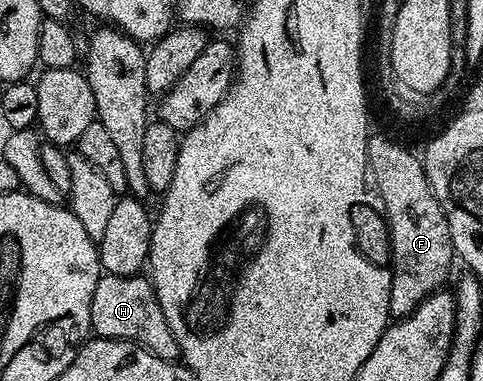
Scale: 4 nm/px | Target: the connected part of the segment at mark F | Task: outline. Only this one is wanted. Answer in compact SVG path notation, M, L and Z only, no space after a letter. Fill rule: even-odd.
M387 136L367 137L367 171L373 181L373 187L378 192L383 203L383 212L387 217L387 226L391 229L391 293L389 294L389 310L392 317L402 318L408 316L426 296L440 291L451 272L451 260L456 259L455 247L449 234L449 222L433 194L423 173L423 162L418 155L415 156L403 144L390 140Z

